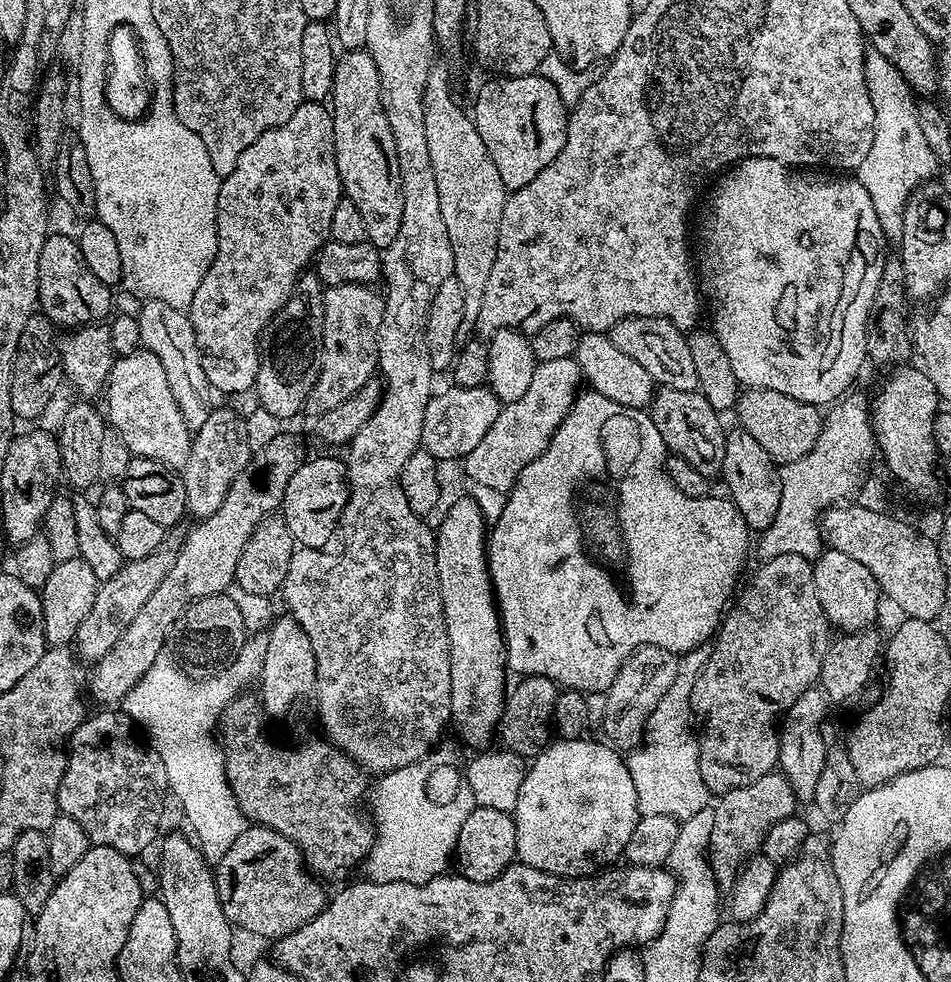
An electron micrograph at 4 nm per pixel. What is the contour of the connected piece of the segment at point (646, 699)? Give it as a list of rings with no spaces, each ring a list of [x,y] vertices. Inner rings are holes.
[[[653,644],[635,648],[626,658],[606,693],[606,714],[602,727],[608,735],[606,740],[609,745],[620,750],[631,750],[643,744],[650,714],[654,714],[654,706],[662,702],[666,690],[670,690],[670,685],[674,683],[674,678],[678,675],[679,661],[680,656],[677,653]]]

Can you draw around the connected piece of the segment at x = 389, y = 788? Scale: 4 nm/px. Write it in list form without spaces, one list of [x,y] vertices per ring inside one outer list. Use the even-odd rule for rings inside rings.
[[[418,763],[385,772],[377,779],[380,780],[377,784],[375,781],[374,791],[370,796],[374,839],[368,859],[362,865],[363,875],[367,879],[425,884],[427,880],[445,875],[449,871],[458,842],[458,830],[462,830],[462,822],[470,818],[474,807],[472,791],[464,786],[454,802],[430,802],[426,794],[427,777],[428,768],[423,763]]]

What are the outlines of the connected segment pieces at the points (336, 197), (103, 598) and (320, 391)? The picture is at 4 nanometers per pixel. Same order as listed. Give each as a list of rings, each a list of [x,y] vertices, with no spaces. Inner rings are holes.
[[[320,102],[300,103],[294,110],[294,114],[290,114],[290,118],[286,118],[286,122],[282,122],[282,126],[274,126],[263,132],[258,138],[254,138],[254,142],[250,142],[250,146],[246,146],[246,150],[242,150],[242,158],[238,158],[238,166],[234,166],[234,170],[229,176],[221,179],[218,206],[216,207],[218,250],[206,278],[202,278],[202,286],[198,286],[198,294],[194,294],[194,302],[190,309],[196,341],[201,353],[206,357],[206,367],[209,371],[208,380],[217,393],[225,392],[228,396],[236,396],[239,392],[251,393],[255,389],[256,375],[260,369],[260,336],[264,333],[264,328],[272,323],[283,304],[295,293],[296,279],[315,261],[321,246],[328,243],[330,222],[334,218],[334,206],[338,206],[340,199],[342,199],[342,189],[334,150],[332,113]]]
[[[176,534],[165,535],[162,546],[154,550],[154,554],[146,554],[146,558],[141,560],[130,560],[121,563],[119,570],[110,579],[101,583],[98,594],[94,598],[94,606],[90,606],[90,614],[82,621],[82,626],[78,626],[76,639],[74,641],[74,651],[81,661],[95,662],[101,660],[122,638],[126,626],[134,622],[134,617],[138,610],[142,610],[142,605],[150,599],[150,594],[162,586],[166,574],[170,574],[170,569],[174,567],[174,558],[180,553],[181,537]]]
[[[337,284],[325,287],[323,294],[323,350],[321,352],[321,368],[318,382],[307,396],[305,411],[309,417],[315,418],[324,412],[336,408],[342,402],[350,399],[354,393],[373,379],[379,360],[377,358],[378,327],[381,326],[384,313],[384,299],[376,294],[373,287],[362,284]]]

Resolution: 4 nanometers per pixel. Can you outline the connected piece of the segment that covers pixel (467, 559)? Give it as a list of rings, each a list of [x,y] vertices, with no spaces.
[[[461,498],[448,508],[435,529],[436,565],[440,597],[444,603],[444,625],[450,650],[450,706],[454,728],[472,750],[480,750],[494,740],[504,714],[506,653],[498,603],[492,577],[488,575],[486,525],[482,512],[472,500]]]

